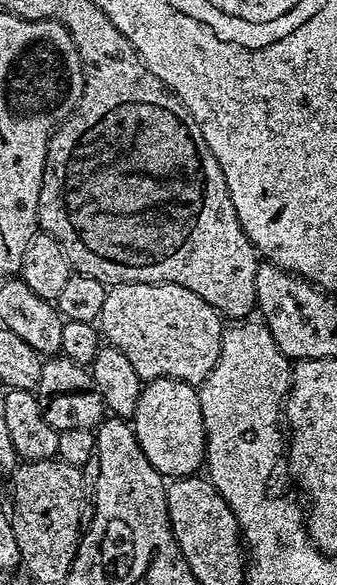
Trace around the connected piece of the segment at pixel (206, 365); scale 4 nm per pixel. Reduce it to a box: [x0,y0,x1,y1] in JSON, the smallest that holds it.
[97,283,225,386]

